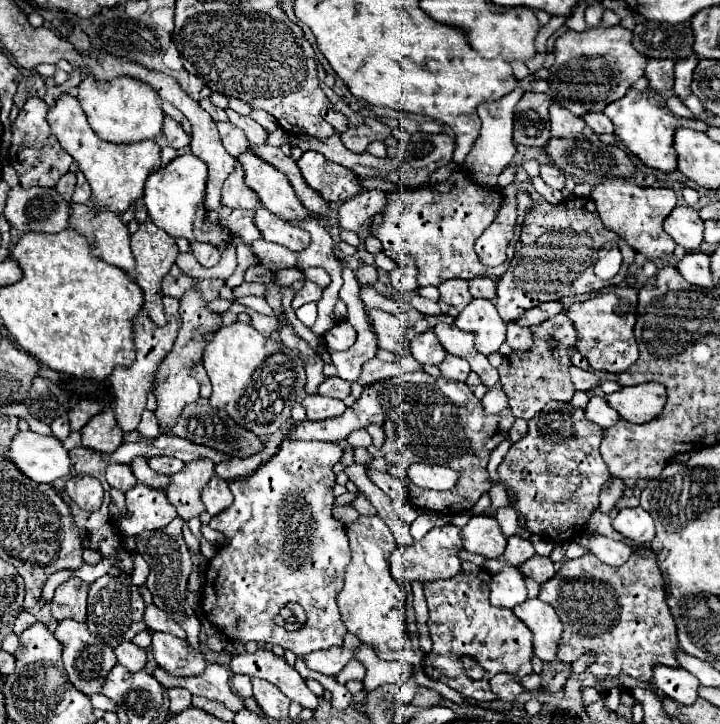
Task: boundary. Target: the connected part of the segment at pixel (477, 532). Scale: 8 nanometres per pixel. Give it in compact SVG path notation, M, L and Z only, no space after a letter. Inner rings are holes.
M472 516L460 536L468 552L484 558L498 558L506 548L506 538L494 516Z

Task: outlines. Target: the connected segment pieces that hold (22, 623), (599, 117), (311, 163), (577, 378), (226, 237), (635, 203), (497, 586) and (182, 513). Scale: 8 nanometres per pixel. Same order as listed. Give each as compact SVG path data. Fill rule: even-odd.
M22 612L22 614L16 616L16 622L14 622L12 630L14 630L14 634L20 634L26 626L32 626L34 622L36 622L36 618L30 612Z
M586 112L582 118L596 134L612 134L614 132L614 124L610 124L610 118L604 116L602 112Z
M304 152L296 164L304 182L326 202L344 202L360 194L358 184L354 184L356 174L352 174L348 168L342 168L340 164L326 160L318 152Z
M574 366L570 368L570 380L572 380L576 390L584 390L584 392L588 392L588 390L592 390L600 384L600 378L594 372L580 370L580 368L574 368Z
M192 154L176 156L166 168L160 168L152 172L152 176L144 184L144 204L148 208L150 220L166 230L172 238L186 238L190 242L208 242L216 248L224 248L230 242L238 242L240 238L232 234L226 226L222 224L208 224L206 222L206 206L204 206L204 196L206 196L206 164L198 160Z
M626 178L608 180L598 186L594 186L590 198L594 200L598 214L602 216L602 222L612 228L614 232L620 232L620 236L630 246L648 259L670 259L676 247L674 240L664 232L663 222L666 216L676 206L676 194L670 188L642 188Z
M504 566L490 582L490 604L500 608L514 608L526 600L526 582L518 568Z
M208 458L186 462L180 472L170 476L166 494L182 520L188 522L192 516L200 516L204 512L200 492L212 476L214 476L214 462Z

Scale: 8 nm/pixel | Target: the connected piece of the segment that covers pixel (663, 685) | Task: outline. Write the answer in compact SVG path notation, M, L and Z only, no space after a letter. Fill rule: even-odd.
M654 668L652 688L662 690L668 698L674 698L682 706L692 706L698 698L698 678L684 668Z

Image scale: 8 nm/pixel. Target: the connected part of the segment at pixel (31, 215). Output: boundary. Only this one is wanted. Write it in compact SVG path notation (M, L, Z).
M22 188L10 190L2 216L18 232L56 234L66 230L70 206L54 192L54 188Z

